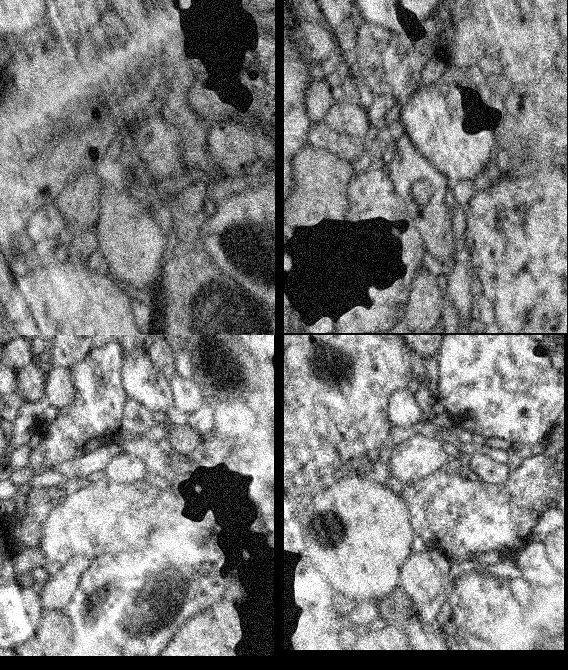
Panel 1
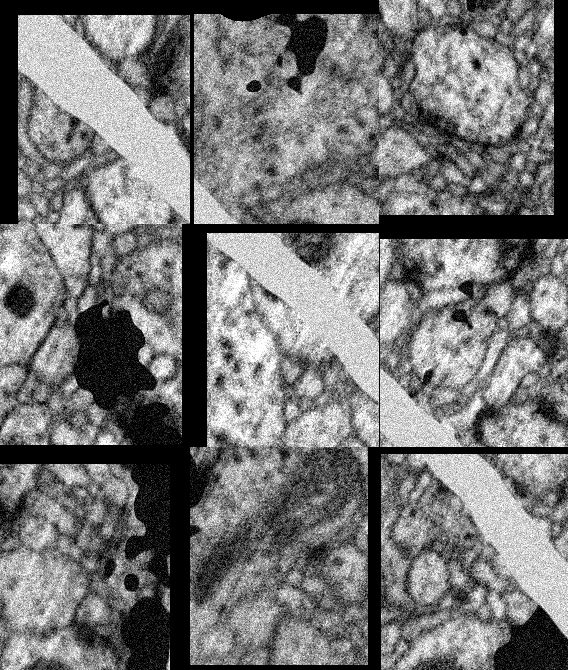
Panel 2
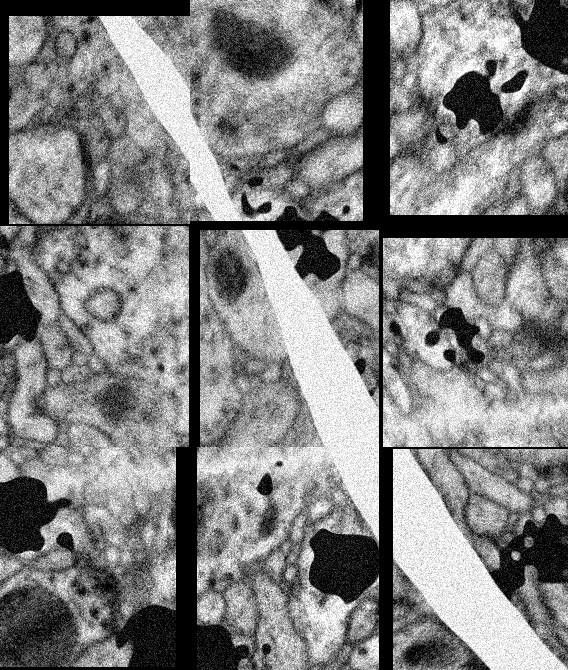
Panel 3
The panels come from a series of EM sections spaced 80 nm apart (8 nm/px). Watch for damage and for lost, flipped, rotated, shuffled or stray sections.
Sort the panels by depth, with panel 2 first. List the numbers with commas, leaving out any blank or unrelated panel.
2, 1, 3

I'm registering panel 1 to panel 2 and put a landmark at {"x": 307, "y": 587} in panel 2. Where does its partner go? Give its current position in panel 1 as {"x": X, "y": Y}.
{"x": 126, "y": 162}

